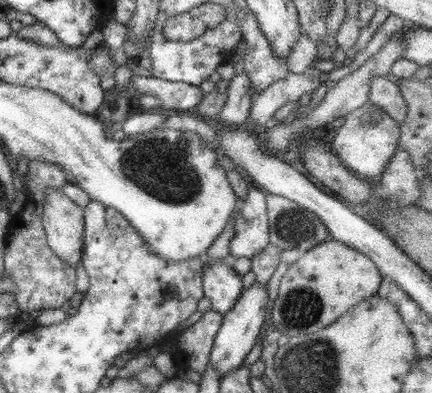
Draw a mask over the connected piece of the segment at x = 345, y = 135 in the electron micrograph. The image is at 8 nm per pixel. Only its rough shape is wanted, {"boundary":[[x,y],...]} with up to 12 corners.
{"boundary":[[365,102],[333,131],[332,153],[377,181],[398,150],[399,125]]}

